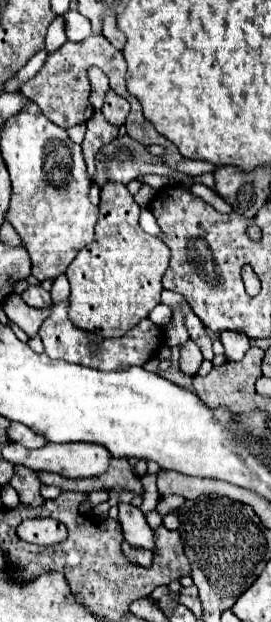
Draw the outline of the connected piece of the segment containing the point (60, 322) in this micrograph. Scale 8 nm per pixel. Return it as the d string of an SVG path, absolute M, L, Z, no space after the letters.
M67 300L55 304L39 328L39 336L43 340L45 354L49 358L67 360L67 362L89 366L95 370L119 370L119 368L127 368L127 366L143 366L149 358L153 358L157 354L157 350L165 342L163 328L153 324L149 318L145 318L135 328L131 328L123 338L103 338L99 334L77 328L69 320L67 312L69 312Z

